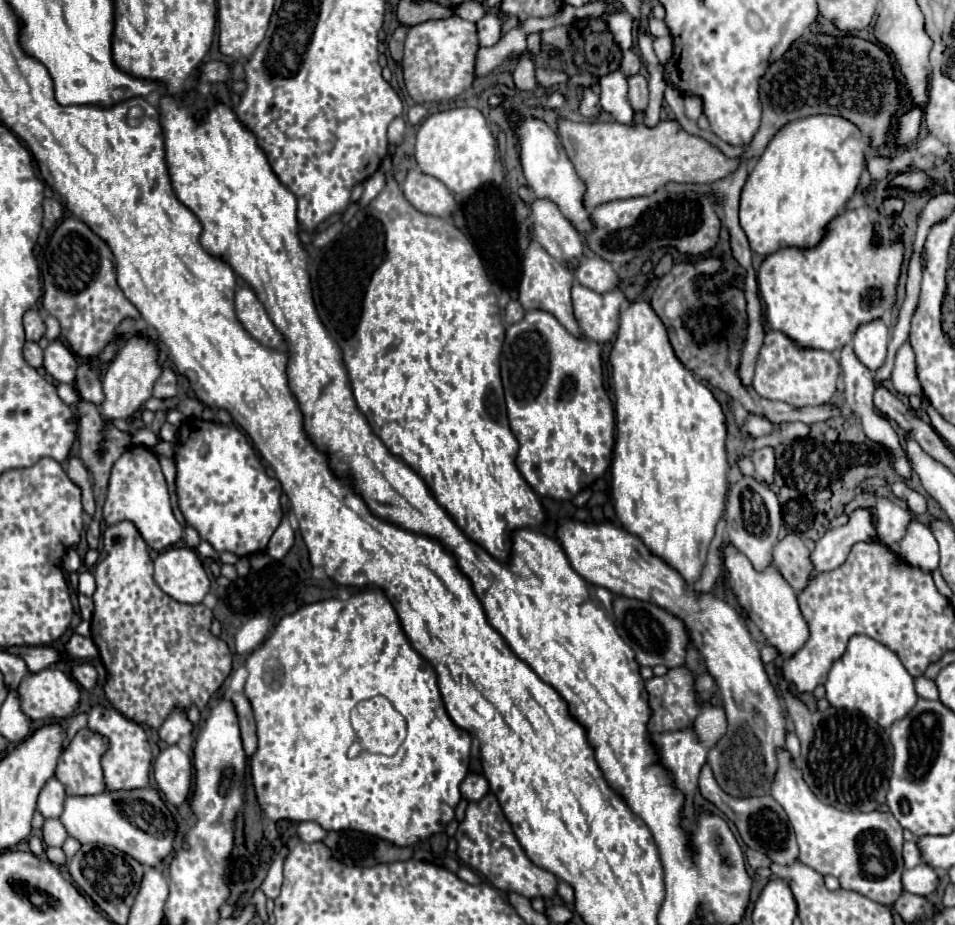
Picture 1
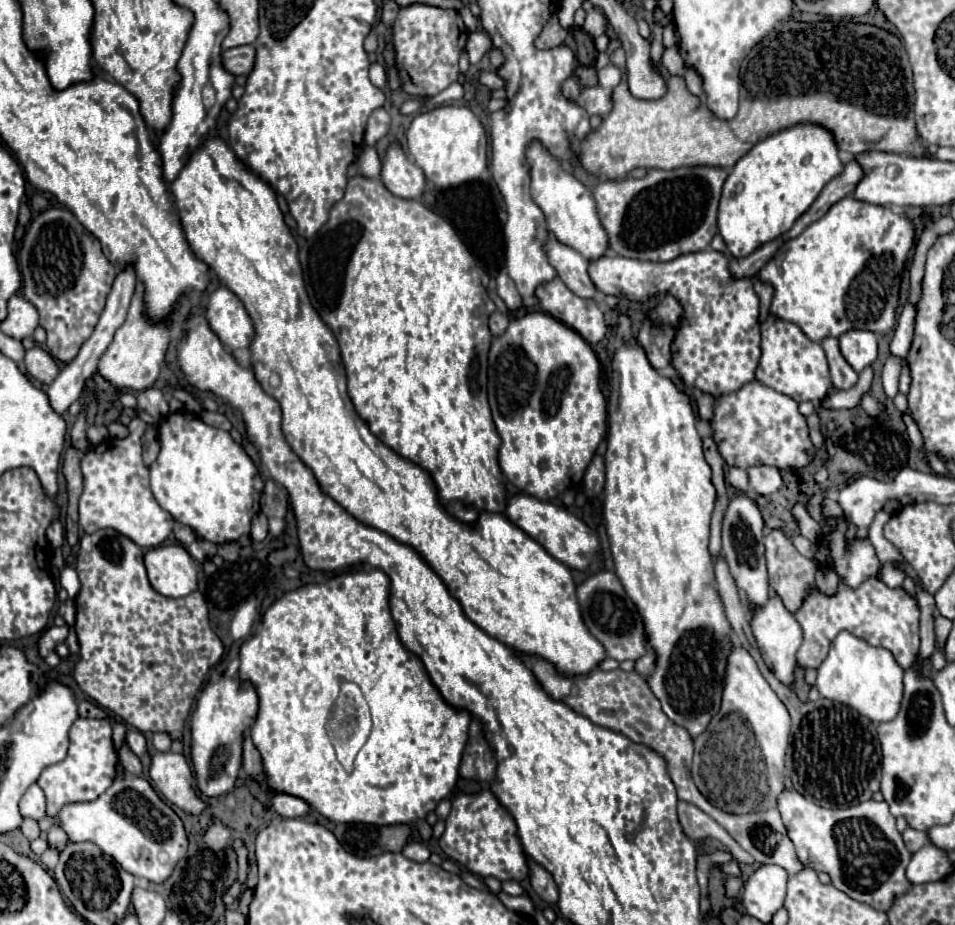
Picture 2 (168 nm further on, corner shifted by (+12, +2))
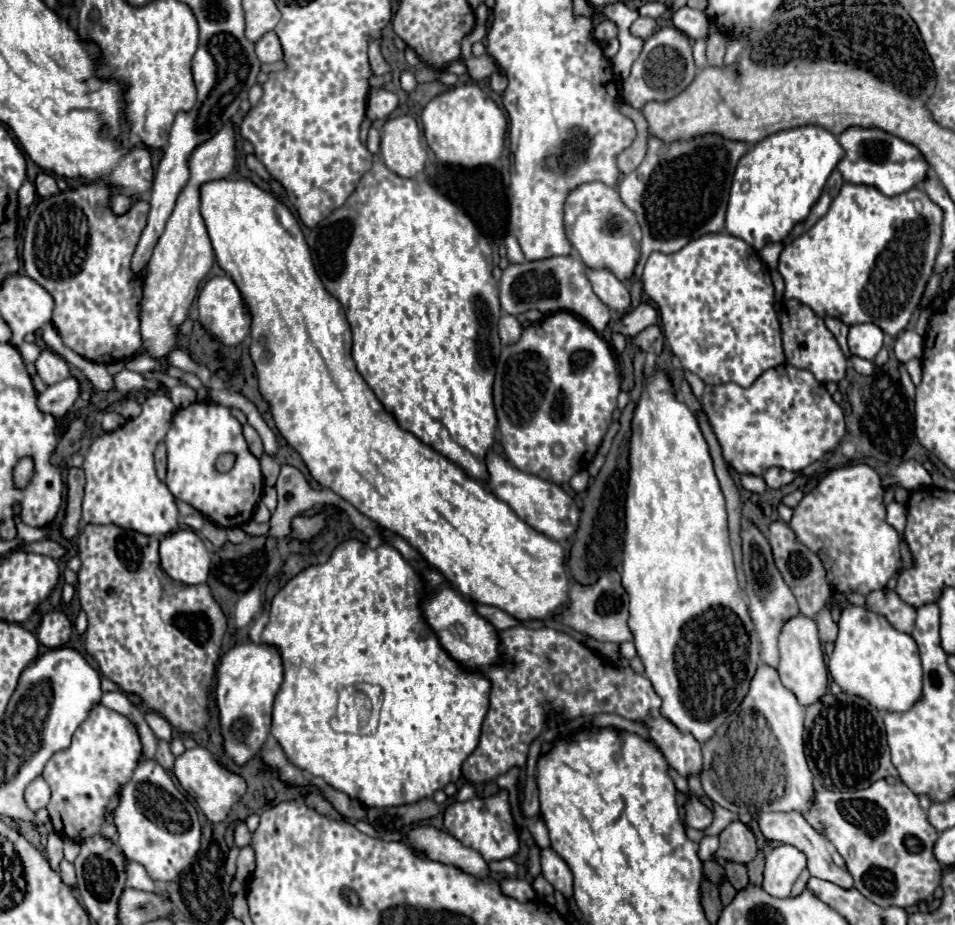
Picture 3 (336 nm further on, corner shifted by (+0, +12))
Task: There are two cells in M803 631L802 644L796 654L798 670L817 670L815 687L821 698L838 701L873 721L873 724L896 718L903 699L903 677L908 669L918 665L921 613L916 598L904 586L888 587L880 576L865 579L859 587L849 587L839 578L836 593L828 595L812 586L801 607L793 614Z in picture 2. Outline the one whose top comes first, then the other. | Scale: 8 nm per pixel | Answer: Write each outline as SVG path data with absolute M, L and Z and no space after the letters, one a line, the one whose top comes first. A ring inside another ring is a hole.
M880 576L865 579L855 588L849 587L839 578L837 591L832 595L812 586L801 607L793 615L803 631L802 644L796 654L797 668L802 672L820 667L832 641L842 631L849 631L870 645L888 649L905 672L918 665L921 643L919 628L922 620L918 602L906 592L904 586L888 587Z
M842 631L832 641L826 659L817 669L815 687L821 698L852 707L877 725L892 721L899 713L904 673L888 649L870 645L849 631Z

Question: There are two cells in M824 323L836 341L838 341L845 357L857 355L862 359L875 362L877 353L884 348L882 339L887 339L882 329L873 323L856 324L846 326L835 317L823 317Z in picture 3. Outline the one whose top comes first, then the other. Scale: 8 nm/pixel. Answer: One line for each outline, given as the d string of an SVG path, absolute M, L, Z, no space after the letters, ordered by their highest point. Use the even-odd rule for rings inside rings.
M823 317L824 323L836 341L838 341L840 347L842 348L842 352L844 352L845 357L849 359L851 356L849 347L847 344L847 336L849 333L849 326L846 326L844 322L840 321L840 319L835 319L835 317Z
M863 323L849 326L847 344L851 356L875 362L877 353L884 348L882 339L887 339L882 329L873 323Z

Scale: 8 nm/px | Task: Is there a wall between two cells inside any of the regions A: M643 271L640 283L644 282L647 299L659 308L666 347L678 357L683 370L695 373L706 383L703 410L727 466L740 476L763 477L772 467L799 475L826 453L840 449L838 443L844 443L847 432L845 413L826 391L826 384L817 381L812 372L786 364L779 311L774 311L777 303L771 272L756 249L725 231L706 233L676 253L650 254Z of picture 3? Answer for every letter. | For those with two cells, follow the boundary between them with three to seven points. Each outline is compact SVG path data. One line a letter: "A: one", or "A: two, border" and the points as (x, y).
A: two, border (785, 362), (764, 370), (745, 387), (732, 381), (723, 384), (706, 384)

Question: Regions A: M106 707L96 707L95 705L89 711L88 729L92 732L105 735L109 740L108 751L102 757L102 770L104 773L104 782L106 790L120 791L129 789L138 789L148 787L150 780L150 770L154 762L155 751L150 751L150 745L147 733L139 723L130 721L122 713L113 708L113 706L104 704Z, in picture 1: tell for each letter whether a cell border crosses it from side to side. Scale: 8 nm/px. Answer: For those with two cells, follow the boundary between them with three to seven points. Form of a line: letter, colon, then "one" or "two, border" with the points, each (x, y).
A: one

